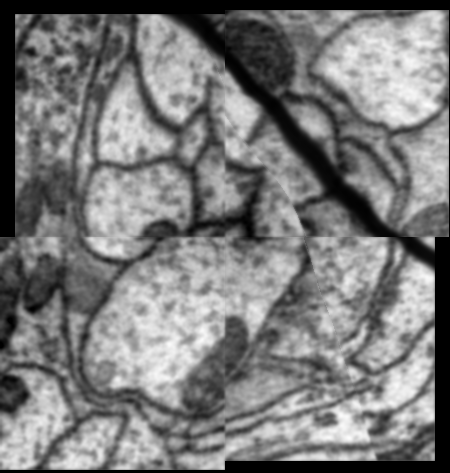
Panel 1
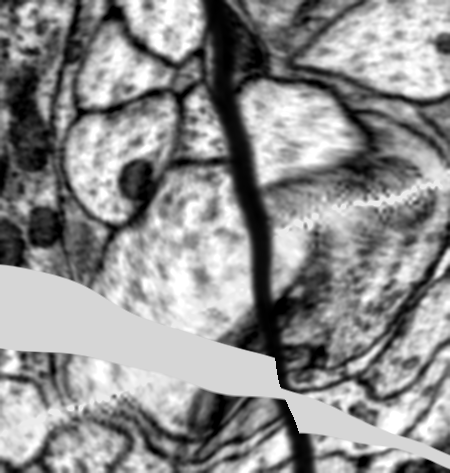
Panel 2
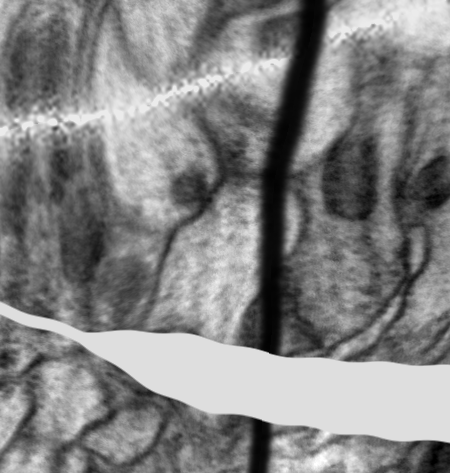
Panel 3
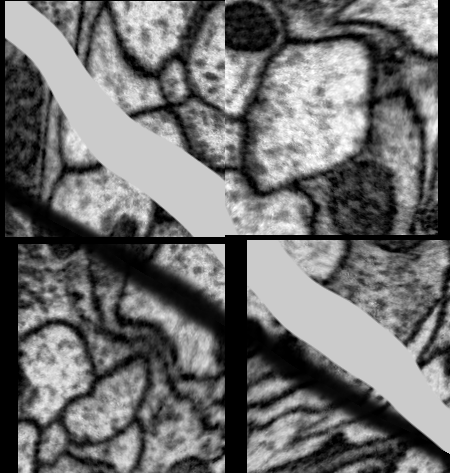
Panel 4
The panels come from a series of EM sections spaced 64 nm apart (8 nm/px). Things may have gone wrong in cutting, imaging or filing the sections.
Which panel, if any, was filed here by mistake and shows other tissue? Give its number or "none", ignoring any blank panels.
none

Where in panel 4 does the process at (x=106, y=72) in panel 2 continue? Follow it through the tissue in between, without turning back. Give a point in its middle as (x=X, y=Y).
(x=116, y=86)

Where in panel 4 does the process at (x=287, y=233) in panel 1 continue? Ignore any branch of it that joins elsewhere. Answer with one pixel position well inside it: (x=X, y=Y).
(x=312, y=108)

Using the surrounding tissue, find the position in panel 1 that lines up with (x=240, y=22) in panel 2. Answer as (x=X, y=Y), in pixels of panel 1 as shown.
(x=266, y=25)

